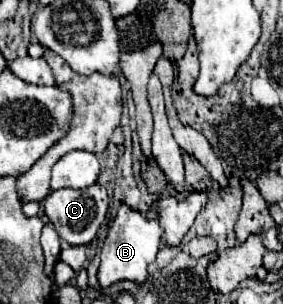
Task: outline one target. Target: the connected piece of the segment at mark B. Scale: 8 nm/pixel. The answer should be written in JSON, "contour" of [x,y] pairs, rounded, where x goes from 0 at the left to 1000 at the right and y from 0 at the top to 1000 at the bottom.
{"contour":[[[431,671],[410,724],[389,743],[382,783],[367,789],[367,816],[353,836],[353,849],[360,849],[360,868],[346,882],[353,941],[382,947],[424,921],[509,934],[523,914],[523,875],[551,849],[551,829],[565,809],[565,776],[572,776],[572,757],[565,757],[565,737],[551,724],[523,724],[495,697],[473,697],[445,671]]]}

